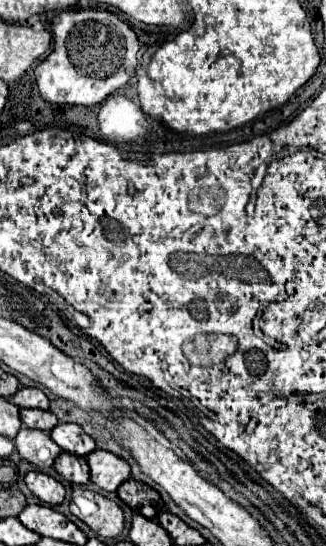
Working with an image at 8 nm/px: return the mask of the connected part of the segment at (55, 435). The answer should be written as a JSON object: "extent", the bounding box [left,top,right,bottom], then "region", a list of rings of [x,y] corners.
{"extent":[50,423,96,457],"region":[[[58,423],[50,431],[50,439],[66,453],[86,457],[92,449],[96,449],[96,443],[90,435],[86,435],[76,423]]]}

